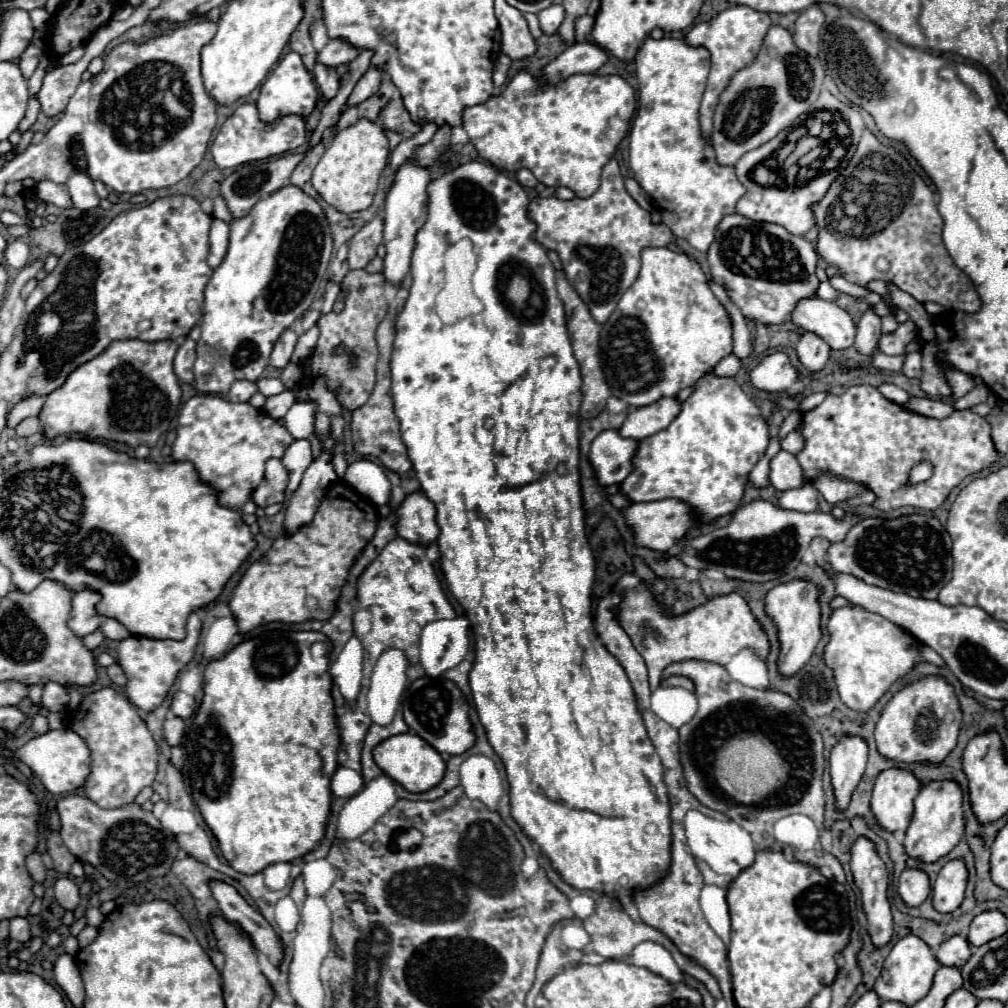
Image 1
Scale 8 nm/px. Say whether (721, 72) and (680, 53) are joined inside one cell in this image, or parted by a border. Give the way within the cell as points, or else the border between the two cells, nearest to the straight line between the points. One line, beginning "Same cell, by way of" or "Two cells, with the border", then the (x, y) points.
Two cells, with the border (684, 38), (688, 45), (692, 47), (705, 47), (711, 55), (711, 71), (708, 75), (706, 90), (702, 97), (699, 112), (701, 123)

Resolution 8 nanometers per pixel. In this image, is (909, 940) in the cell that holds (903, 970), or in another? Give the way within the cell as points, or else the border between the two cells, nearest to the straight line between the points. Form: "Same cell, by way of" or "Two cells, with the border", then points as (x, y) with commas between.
Same cell, by way of (902, 949)

